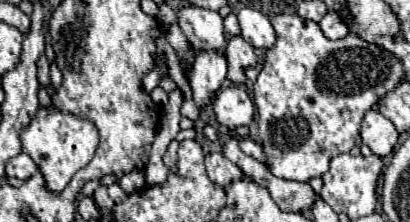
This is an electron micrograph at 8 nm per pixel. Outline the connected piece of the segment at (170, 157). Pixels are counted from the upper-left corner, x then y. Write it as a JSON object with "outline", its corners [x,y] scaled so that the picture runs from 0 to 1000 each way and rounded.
{"outline":[[[420,626],[405,689],[400,689],[400,734],[420,779],[429,779],[429,671],[434,671],[434,635]]]}

